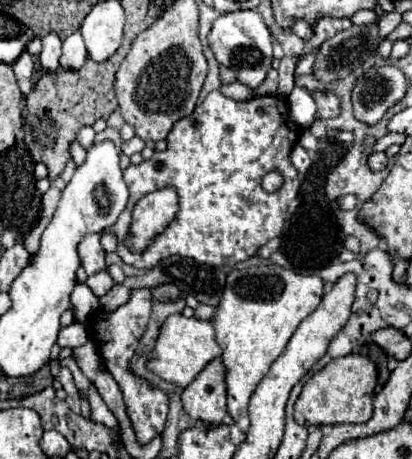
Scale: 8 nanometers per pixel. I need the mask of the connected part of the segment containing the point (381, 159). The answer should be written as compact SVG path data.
M385 152L372 153L367 161L368 168L372 171L379 171L387 165L388 157Z

